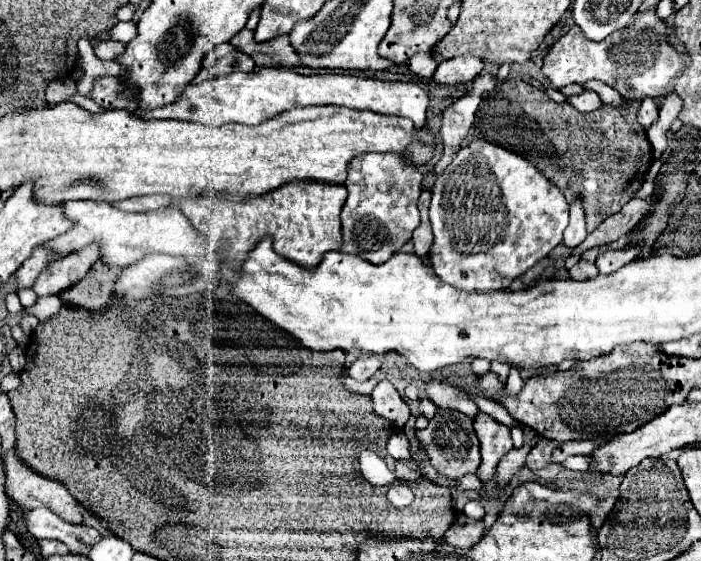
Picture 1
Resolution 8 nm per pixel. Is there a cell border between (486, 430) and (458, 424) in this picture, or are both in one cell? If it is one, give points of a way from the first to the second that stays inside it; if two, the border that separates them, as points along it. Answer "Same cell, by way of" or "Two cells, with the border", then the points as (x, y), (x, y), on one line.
Two cells, with the border (474, 420), (474, 430), (477, 434), (477, 437), (479, 438), (480, 454), (482, 457), (481, 464), (479, 465), (479, 468), (477, 469), (476, 473)

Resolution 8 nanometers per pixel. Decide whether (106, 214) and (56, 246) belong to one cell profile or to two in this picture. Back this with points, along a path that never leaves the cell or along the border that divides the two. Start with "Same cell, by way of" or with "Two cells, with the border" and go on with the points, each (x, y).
Same cell, by way of (81, 237)

